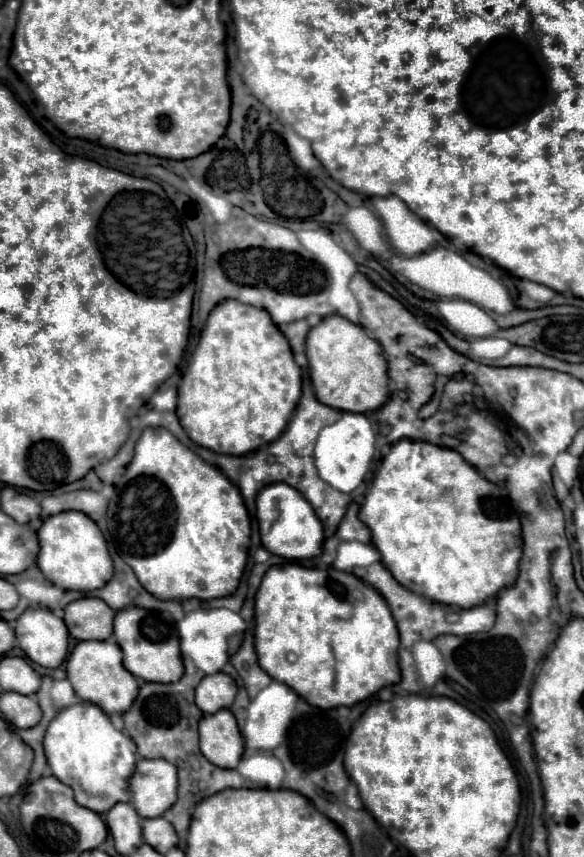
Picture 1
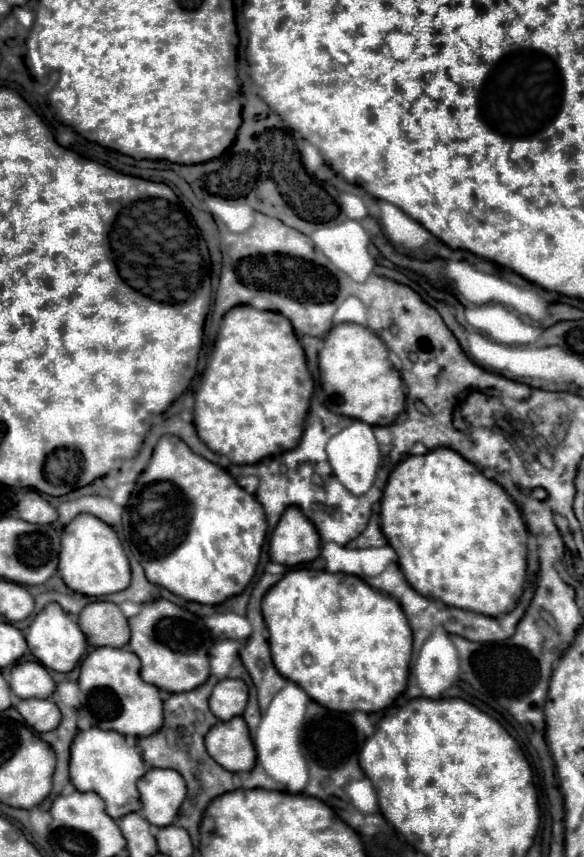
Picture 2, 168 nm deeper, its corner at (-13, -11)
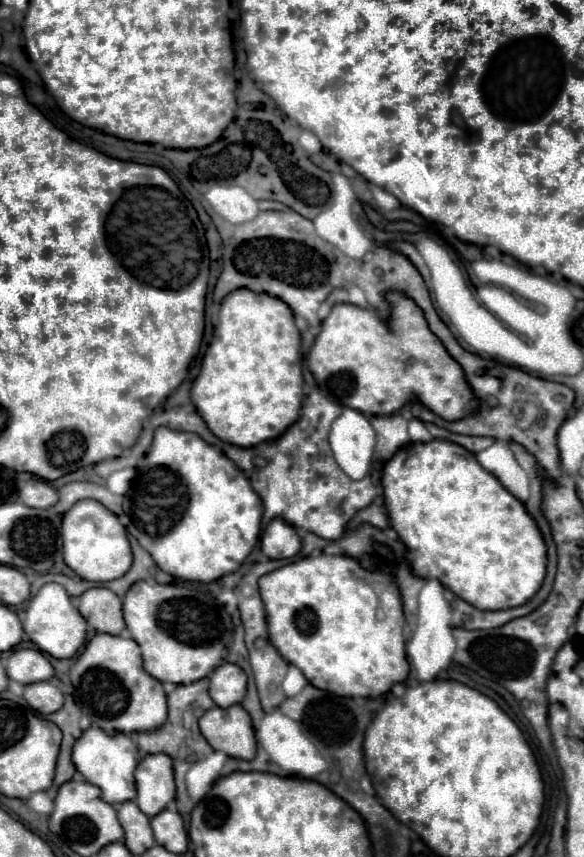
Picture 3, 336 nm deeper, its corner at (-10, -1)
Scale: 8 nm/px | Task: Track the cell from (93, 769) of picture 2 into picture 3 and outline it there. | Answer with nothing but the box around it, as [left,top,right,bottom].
[73,726,139,804]

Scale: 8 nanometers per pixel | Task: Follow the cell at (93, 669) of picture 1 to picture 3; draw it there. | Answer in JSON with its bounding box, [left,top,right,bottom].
[71,634,167,734]

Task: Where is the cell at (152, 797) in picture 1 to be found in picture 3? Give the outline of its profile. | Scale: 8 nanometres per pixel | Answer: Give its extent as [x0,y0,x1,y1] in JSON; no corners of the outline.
[135,754,175,816]

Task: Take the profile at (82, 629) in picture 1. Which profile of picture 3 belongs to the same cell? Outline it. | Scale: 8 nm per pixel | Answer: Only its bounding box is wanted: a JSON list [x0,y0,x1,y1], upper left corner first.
[77,588,125,634]

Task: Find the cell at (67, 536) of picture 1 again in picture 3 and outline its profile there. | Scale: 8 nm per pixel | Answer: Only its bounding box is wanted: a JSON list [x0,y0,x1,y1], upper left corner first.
[61,502,133,582]

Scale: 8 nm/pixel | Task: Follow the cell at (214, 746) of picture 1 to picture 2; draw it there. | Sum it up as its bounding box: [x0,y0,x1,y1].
[206,716,256,772]

